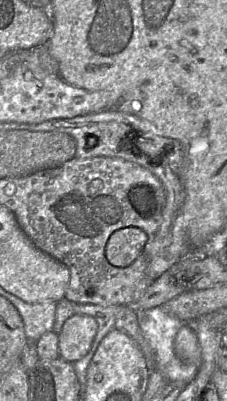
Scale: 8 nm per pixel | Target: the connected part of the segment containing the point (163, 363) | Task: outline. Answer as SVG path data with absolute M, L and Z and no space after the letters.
M163 307L147 310L136 310L138 325L155 354L155 369L159 370L168 383L189 384L196 375L198 367L192 363L180 360L174 353L174 340L179 329L184 325L191 325L168 313Z

